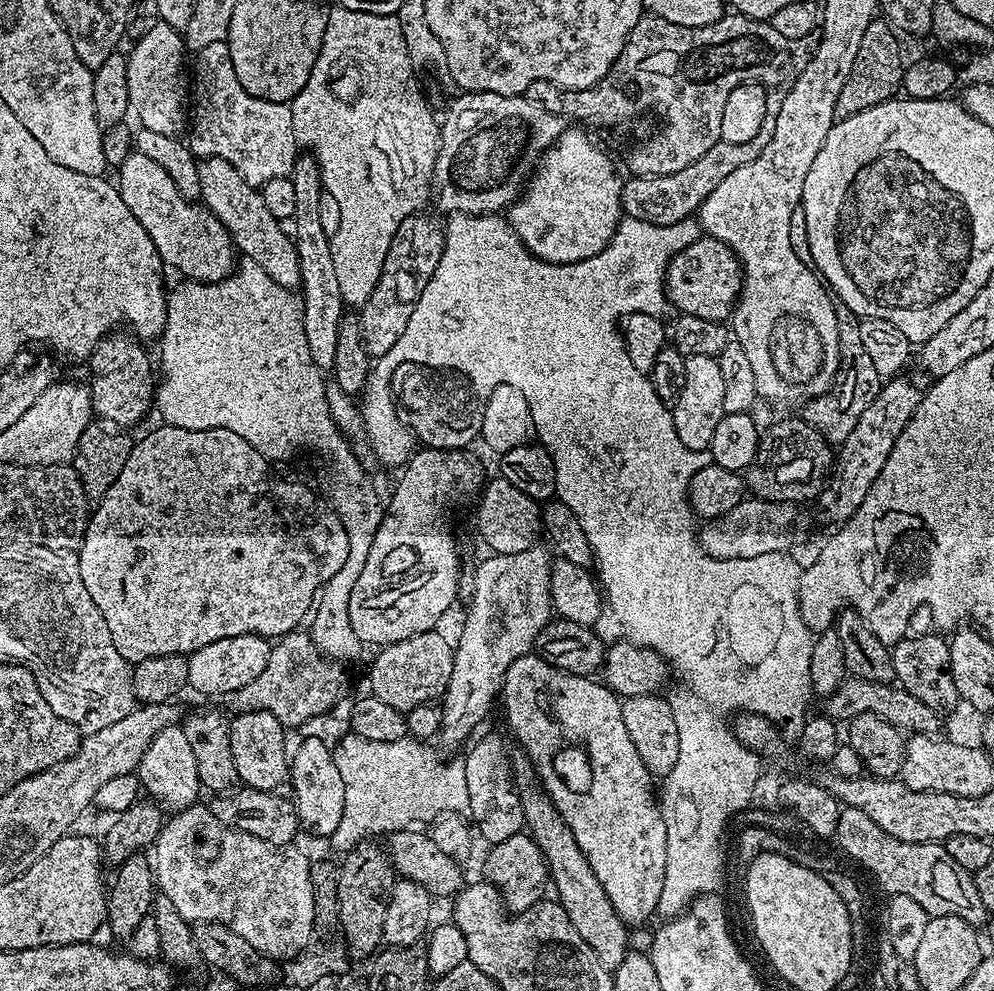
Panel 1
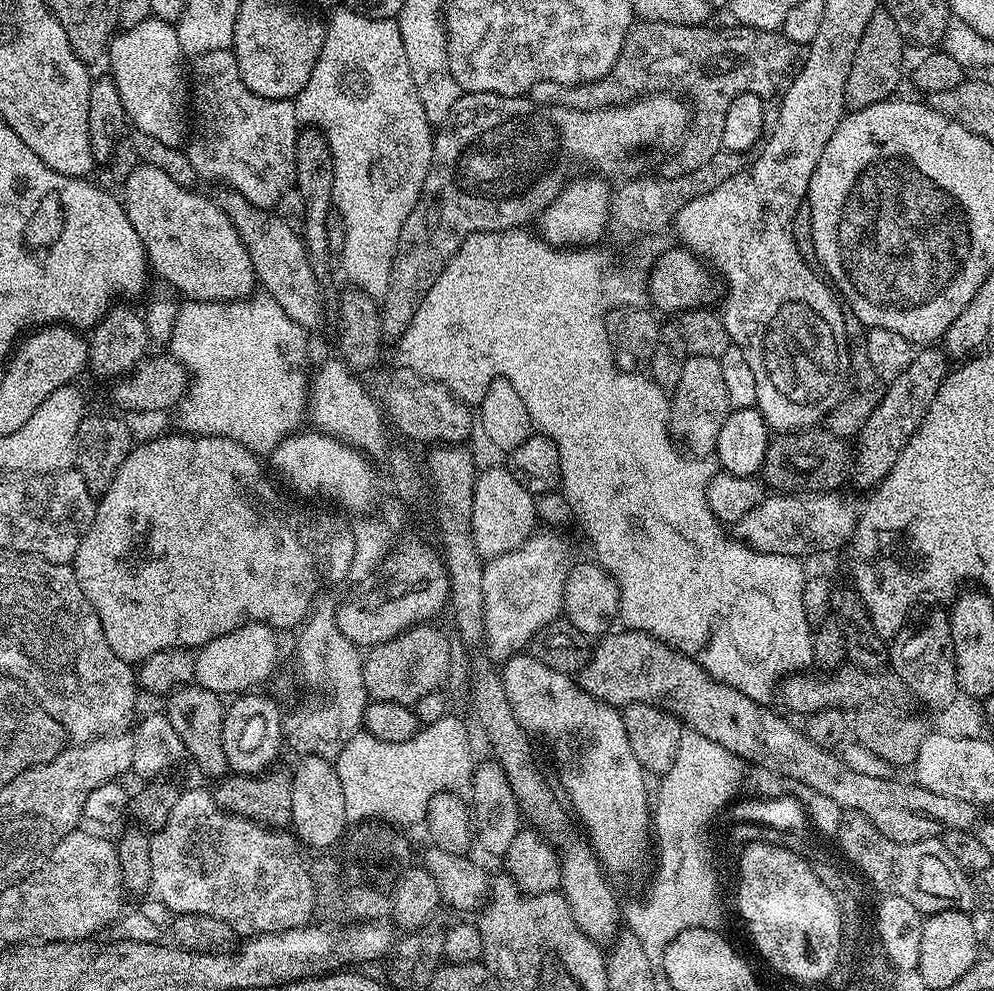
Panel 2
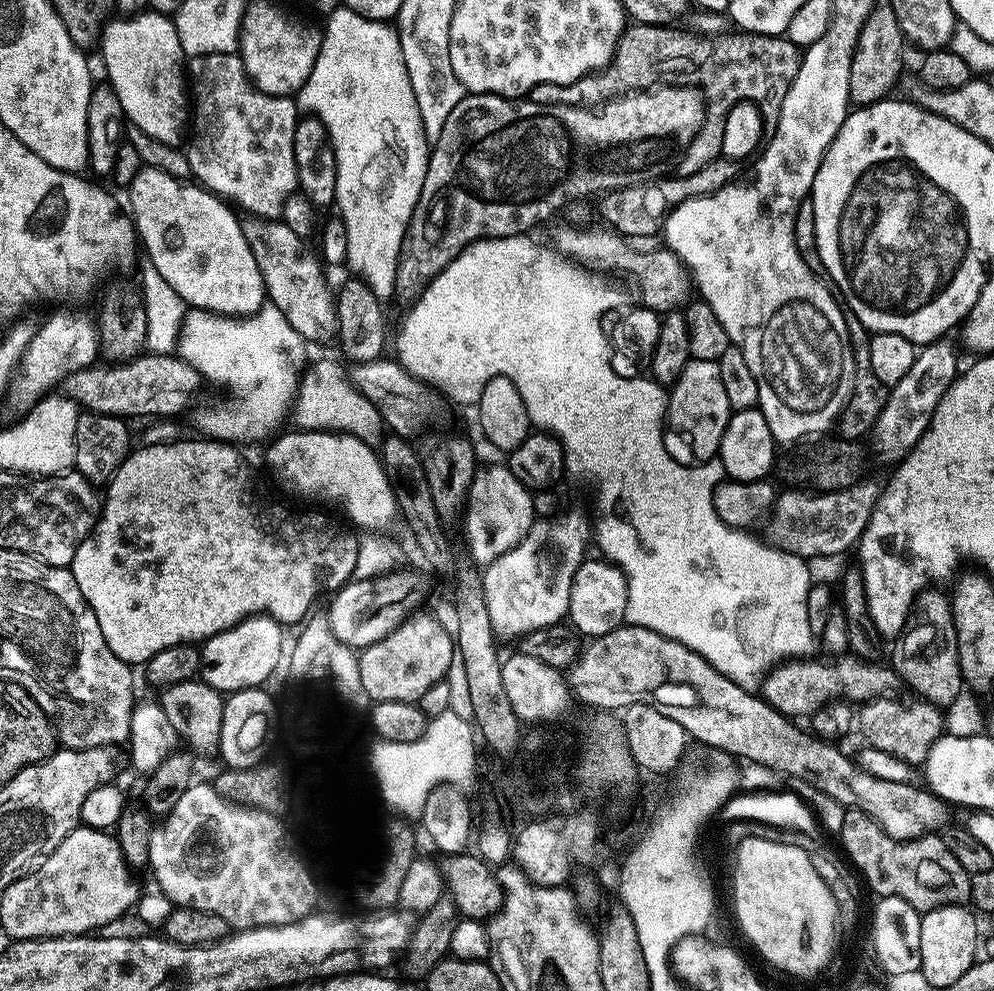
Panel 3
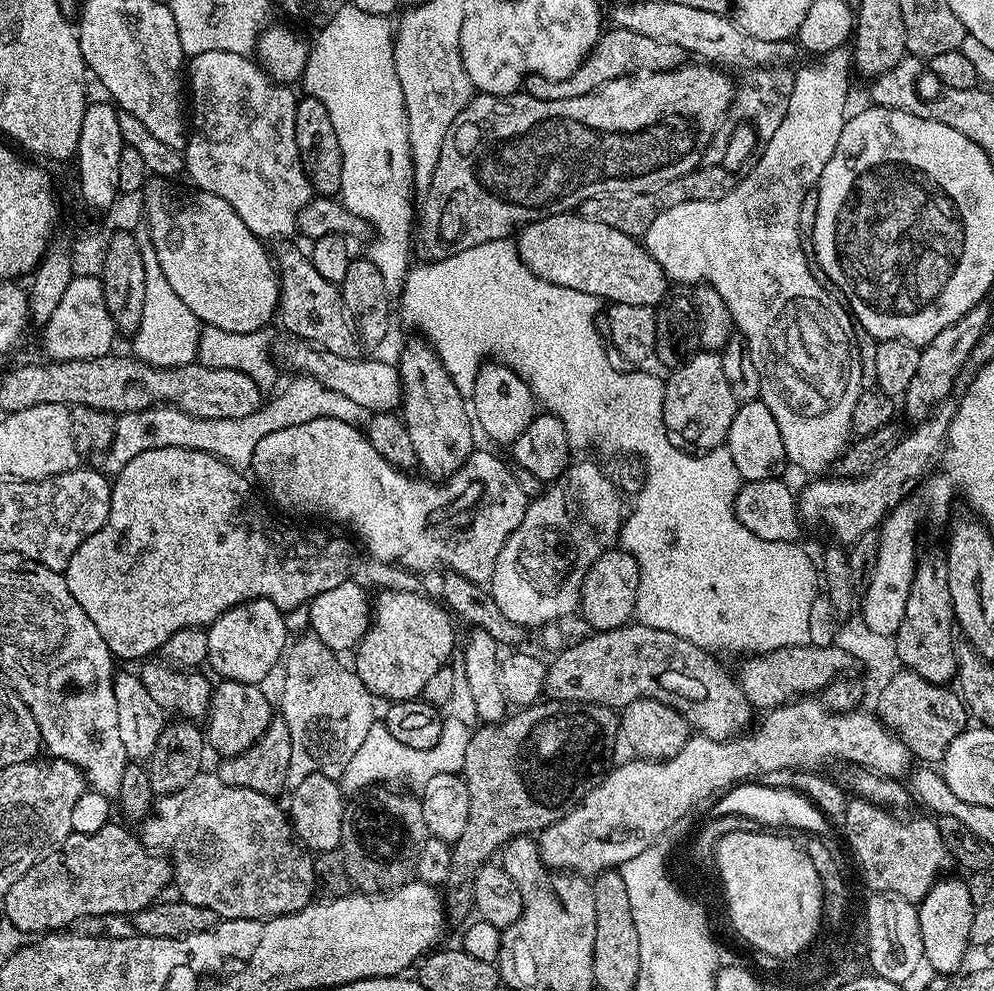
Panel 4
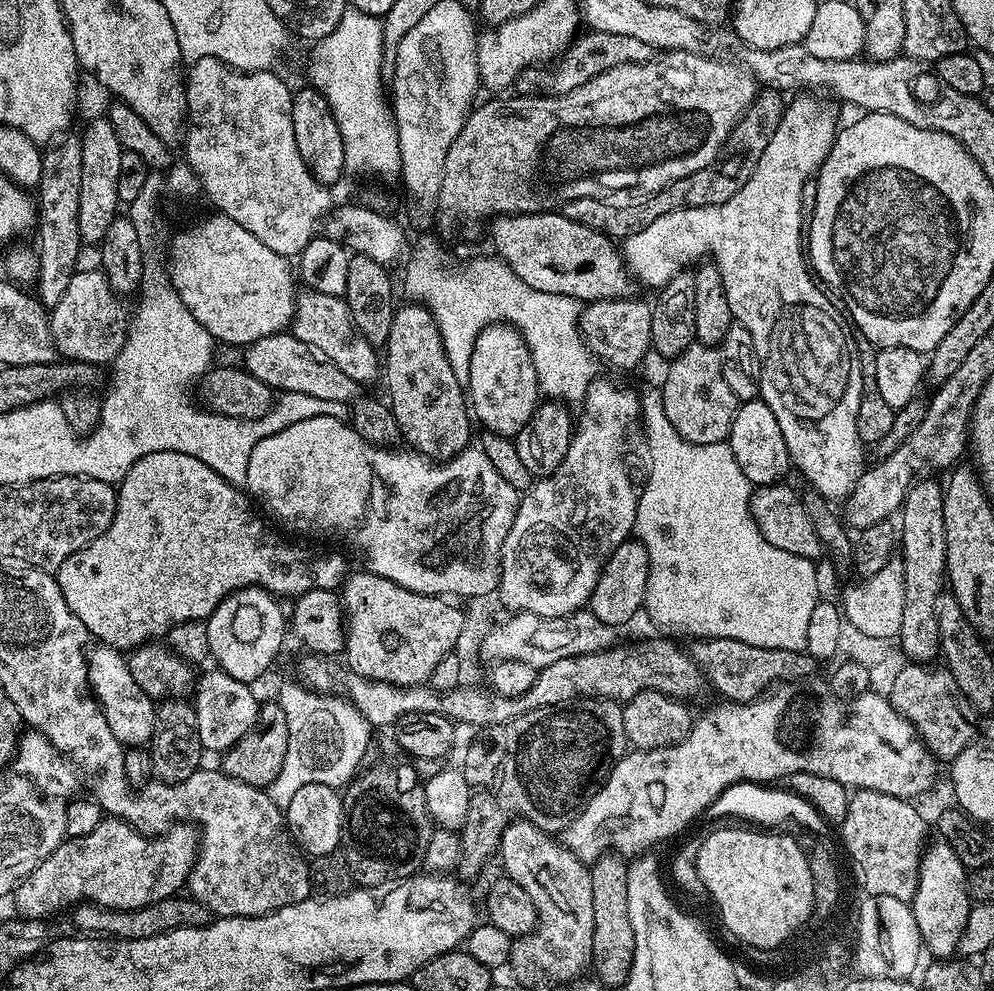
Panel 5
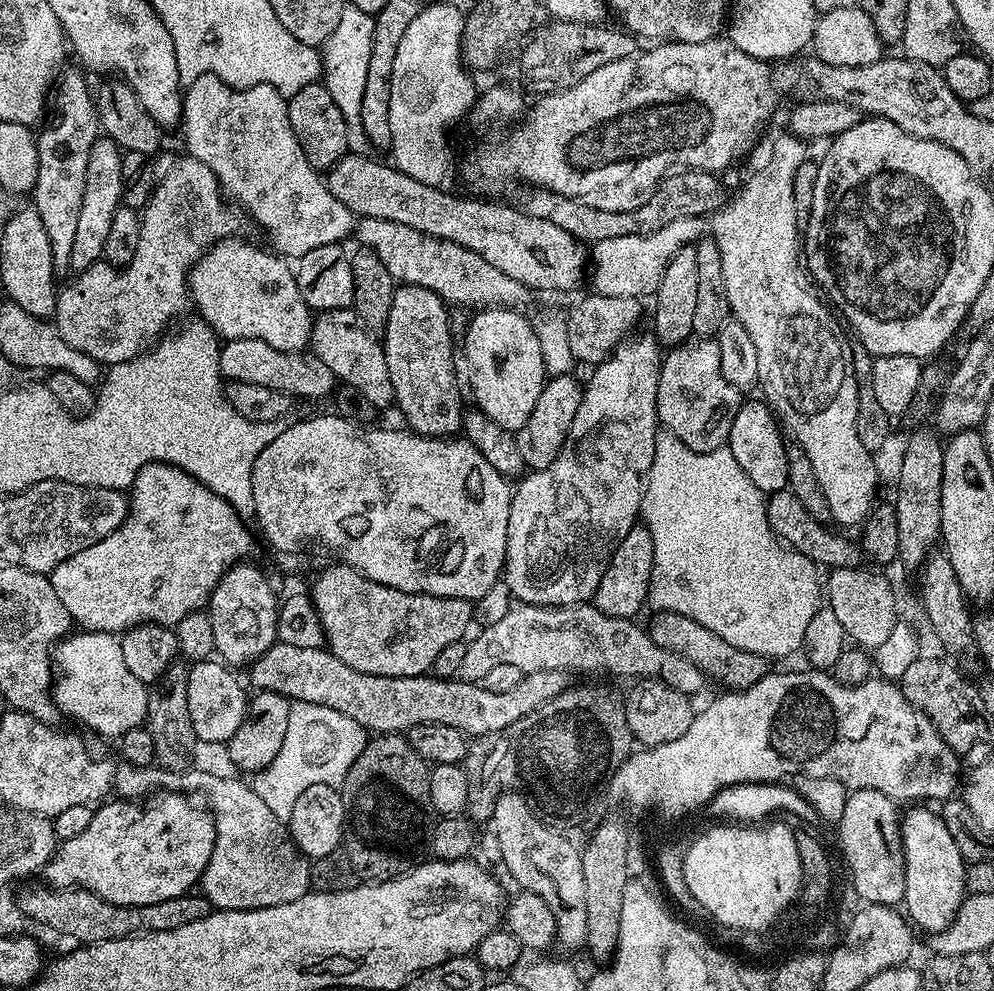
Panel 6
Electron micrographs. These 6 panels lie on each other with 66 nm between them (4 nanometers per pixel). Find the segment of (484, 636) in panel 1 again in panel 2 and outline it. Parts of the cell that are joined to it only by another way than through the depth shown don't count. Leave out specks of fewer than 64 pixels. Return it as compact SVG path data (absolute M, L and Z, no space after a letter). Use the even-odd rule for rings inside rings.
M533 531L520 548L491 557L484 565L484 626L493 661L504 662L513 654L523 653L534 636L556 620L564 607L564 583L574 563L572 548L560 540L559 531L540 531Z

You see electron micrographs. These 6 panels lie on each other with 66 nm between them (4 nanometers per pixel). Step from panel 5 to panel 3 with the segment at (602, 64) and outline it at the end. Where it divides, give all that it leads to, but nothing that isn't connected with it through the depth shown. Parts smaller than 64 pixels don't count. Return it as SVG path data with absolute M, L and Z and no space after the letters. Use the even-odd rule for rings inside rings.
M629 23L616 43L616 53L613 59L601 68L599 72L593 72L591 76L578 78L578 82L569 84L539 84L534 86L530 98L539 104L575 104L577 106L596 106L605 100L613 99L629 90L643 90L661 82L672 82L677 78L684 78L684 68L692 68L692 64L700 64L704 56L708 56L708 48L704 48L704 38L690 30L674 29L674 26L660 24Z

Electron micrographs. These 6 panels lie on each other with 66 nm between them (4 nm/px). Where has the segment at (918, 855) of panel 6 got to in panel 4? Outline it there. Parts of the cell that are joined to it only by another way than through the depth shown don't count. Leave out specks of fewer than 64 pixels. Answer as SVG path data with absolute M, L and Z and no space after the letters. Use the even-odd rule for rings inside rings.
M941 878L928 891L926 898L918 904L918 922L922 930L924 964L932 967L936 974L956 972L972 944L970 926L974 926L977 907L972 904L970 890L963 879L948 880Z

